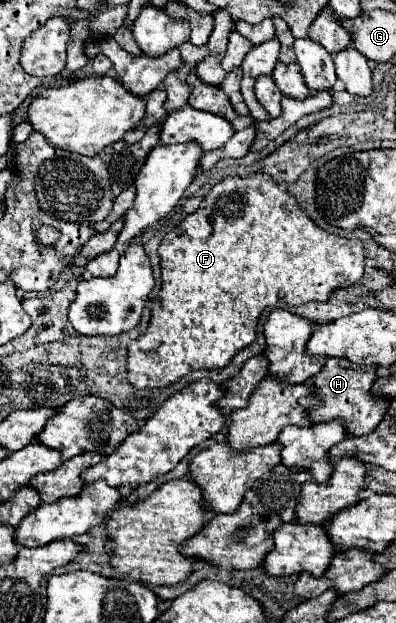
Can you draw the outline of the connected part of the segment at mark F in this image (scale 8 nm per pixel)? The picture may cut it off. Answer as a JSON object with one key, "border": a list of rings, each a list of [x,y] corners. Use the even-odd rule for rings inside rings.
{"border":[[[254,173],[252,177],[226,177],[224,181],[220,181],[218,185],[214,185],[208,195],[204,197],[202,205],[198,207],[196,213],[188,215],[178,227],[174,227],[170,233],[164,235],[160,247],[158,247],[158,255],[160,255],[160,265],[162,265],[162,289],[158,295],[158,301],[152,301],[152,317],[148,323],[148,329],[144,335],[140,335],[136,341],[132,341],[128,345],[128,381],[136,387],[136,389],[152,389],[152,387],[168,387],[172,385],[176,379],[188,375],[190,371],[196,369],[222,369],[230,363],[230,359],[244,349],[246,345],[250,345],[254,341],[254,331],[256,331],[256,323],[260,313],[266,307],[276,307],[276,305],[288,305],[288,307],[298,307],[310,301],[328,301],[330,293],[334,293],[336,289],[342,287],[350,287],[354,285],[362,273],[364,273],[364,247],[360,245],[360,241],[352,241],[352,239],[344,239],[344,237],[336,237],[330,235],[322,229],[318,229],[310,217],[300,209],[300,205],[296,203],[296,199],[288,193],[282,191],[272,177],[264,177],[262,173]]]}

